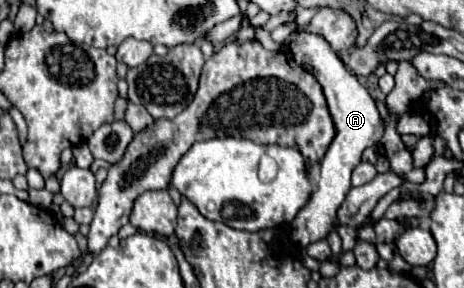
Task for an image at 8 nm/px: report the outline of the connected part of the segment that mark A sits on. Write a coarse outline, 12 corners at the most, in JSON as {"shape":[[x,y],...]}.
{"shape":[[329,44],[285,46],[321,84],[335,124],[319,182],[289,226],[305,250],[325,240],[365,148],[385,132],[375,100]]}

